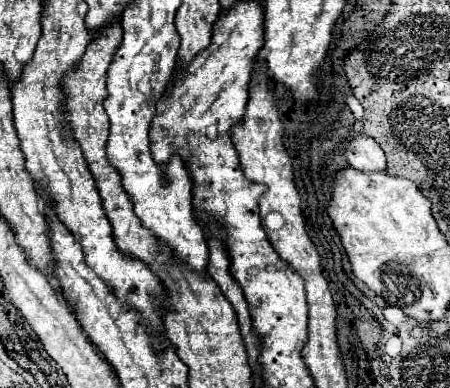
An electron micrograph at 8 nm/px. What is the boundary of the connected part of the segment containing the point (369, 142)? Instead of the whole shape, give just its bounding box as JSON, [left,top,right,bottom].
[345,135,387,173]

